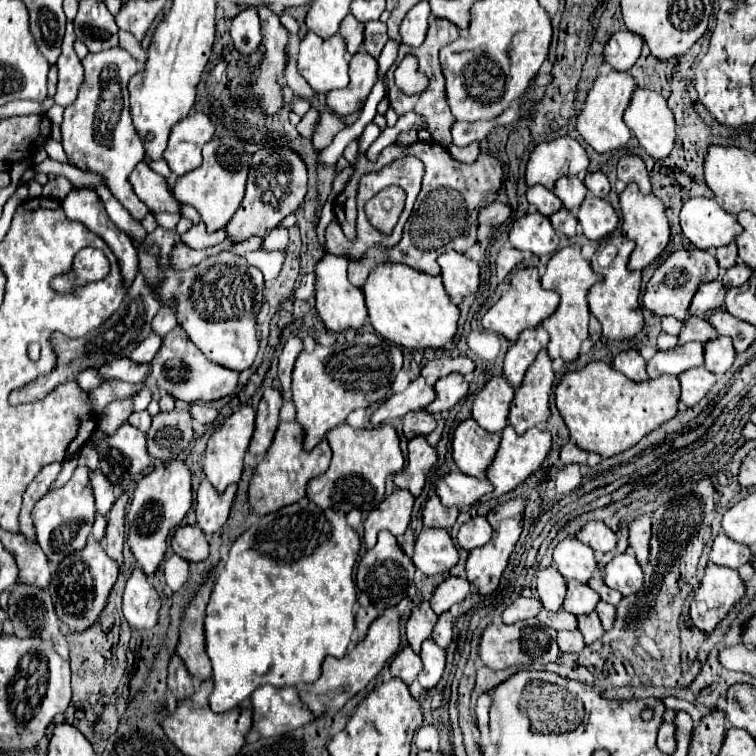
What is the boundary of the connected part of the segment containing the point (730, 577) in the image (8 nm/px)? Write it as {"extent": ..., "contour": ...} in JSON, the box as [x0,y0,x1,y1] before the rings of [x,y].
{"extent":[690,562,746,634],"contour":[[[708,562],[706,574],[690,604],[690,618],[694,626],[704,634],[712,634],[744,594],[746,588],[736,570]]]}

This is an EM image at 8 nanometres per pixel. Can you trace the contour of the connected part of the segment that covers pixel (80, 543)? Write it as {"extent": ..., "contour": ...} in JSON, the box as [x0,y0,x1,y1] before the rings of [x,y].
{"extent":[32,466,96,562],"contour":[[[78,466],[72,478],[62,488],[46,492],[32,510],[32,520],[38,532],[38,544],[52,562],[60,562],[70,552],[78,552],[78,548],[86,546],[94,518],[96,518],[96,504],[86,466]]]}

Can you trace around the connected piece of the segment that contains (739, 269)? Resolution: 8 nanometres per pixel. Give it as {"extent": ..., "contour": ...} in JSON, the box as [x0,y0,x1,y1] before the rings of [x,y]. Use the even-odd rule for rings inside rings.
{"extent":[722,264,752,290],"contour":[[[736,264],[736,266],[732,266],[730,270],[726,270],[722,282],[724,282],[726,290],[730,290],[730,288],[734,288],[734,286],[742,286],[750,276],[752,276],[752,270],[750,270],[750,268],[746,268],[744,264]]]}

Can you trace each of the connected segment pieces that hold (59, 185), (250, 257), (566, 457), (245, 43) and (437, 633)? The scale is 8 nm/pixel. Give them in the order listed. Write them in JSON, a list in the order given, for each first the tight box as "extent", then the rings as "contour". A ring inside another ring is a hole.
[{"extent":[44,176,72,196],"contour":[[[56,176],[44,186],[44,196],[66,196],[72,190],[72,184],[64,176]]]},{"extent":[244,250,286,282],"contour":[[[258,250],[258,252],[246,252],[244,258],[246,258],[250,264],[258,266],[258,269],[261,270],[264,276],[264,281],[267,282],[277,278],[279,275],[284,260],[286,260],[286,252],[284,252],[284,250],[280,250],[280,252]]]},{"extent":[560,442,588,464],"contour":[[[566,442],[560,450],[560,460],[562,464],[586,464],[588,452],[580,450],[574,442]]]},{"extent":[230,8,262,54],"contour":[[[244,8],[240,10],[230,24],[230,36],[234,40],[234,46],[242,52],[242,54],[252,54],[260,42],[262,42],[262,34],[260,34],[260,20],[258,20],[258,12],[254,8]]]},{"extent":[432,612,454,648],"contour":[[[444,612],[438,616],[438,624],[434,626],[432,640],[440,648],[448,648],[452,644],[452,636],[454,636],[454,616],[450,612]]]}]

